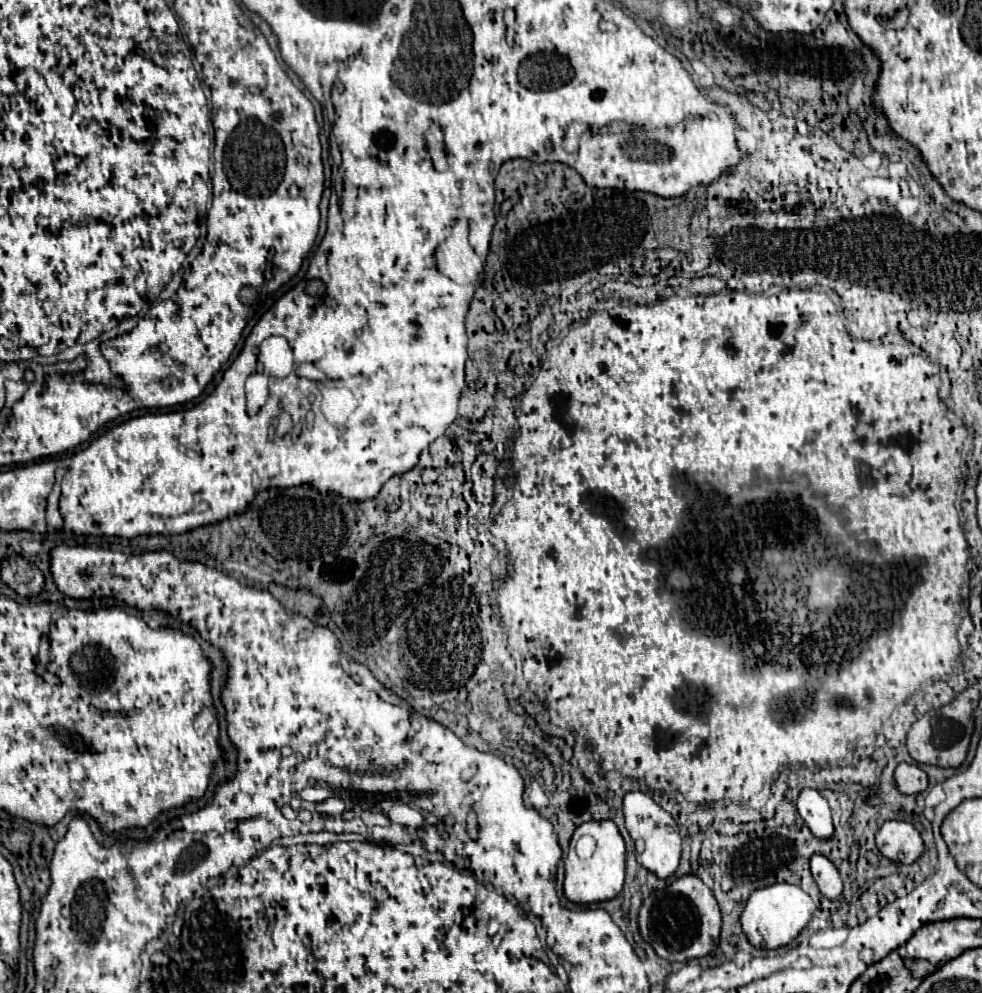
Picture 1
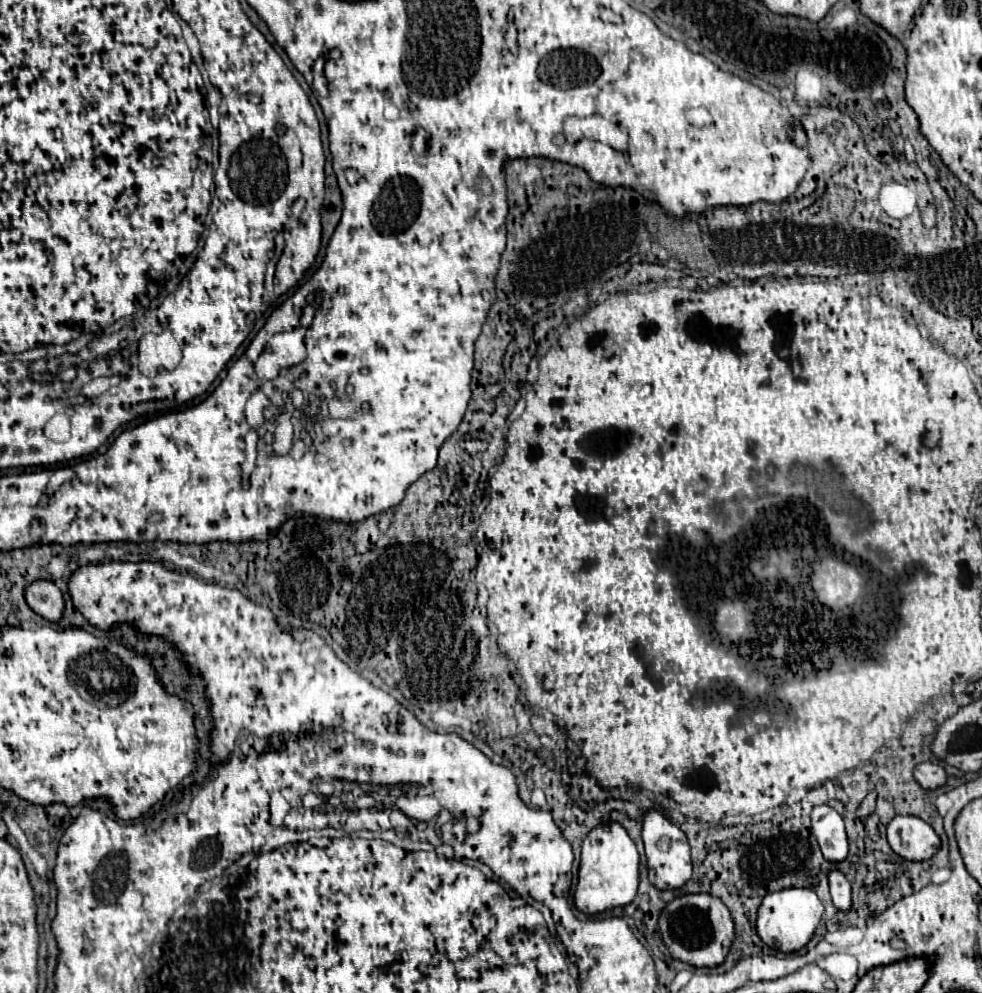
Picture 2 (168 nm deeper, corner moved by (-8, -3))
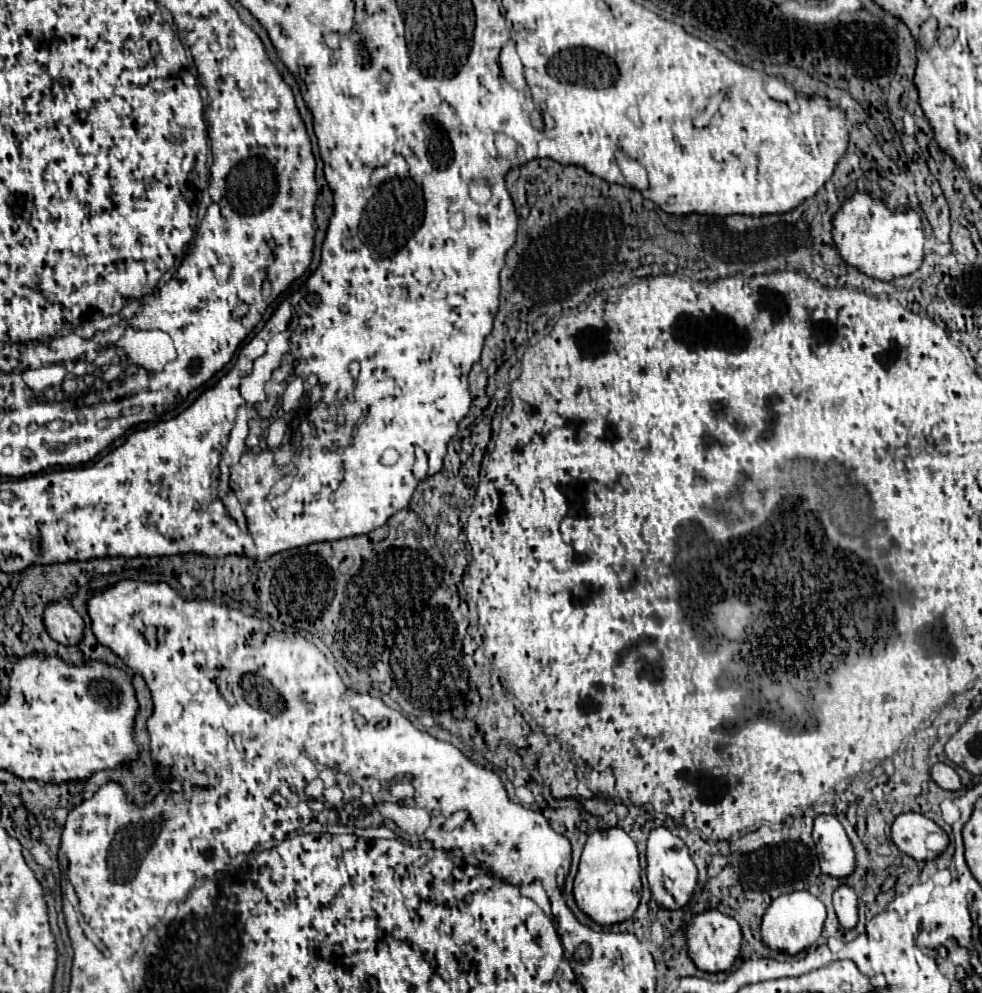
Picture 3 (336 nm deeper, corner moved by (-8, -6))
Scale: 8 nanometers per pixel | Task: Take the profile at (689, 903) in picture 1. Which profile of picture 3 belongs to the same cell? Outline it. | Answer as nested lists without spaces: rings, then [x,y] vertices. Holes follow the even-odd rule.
[[[707,909],[703,913],[693,915],[685,925],[685,937],[687,937],[687,955],[701,971],[709,973],[729,971],[735,957],[739,955],[739,945],[741,945],[739,923],[733,917],[723,915],[715,909]]]

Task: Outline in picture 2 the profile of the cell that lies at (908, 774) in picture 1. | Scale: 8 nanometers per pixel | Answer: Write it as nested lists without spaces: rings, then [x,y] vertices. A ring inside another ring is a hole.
[[[921,762],[915,768],[915,780],[927,790],[937,790],[947,782],[947,772],[945,772],[945,768],[941,764]]]

